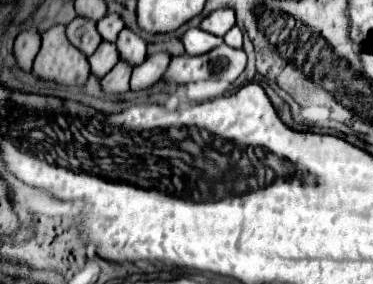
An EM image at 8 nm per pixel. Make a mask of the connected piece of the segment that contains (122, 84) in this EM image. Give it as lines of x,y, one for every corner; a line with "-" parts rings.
118,61
116,67
106,77
100,79
102,91
108,93
108,95
110,93
116,93
116,95
118,93
126,93
130,89
130,85
128,85
130,73
132,73
132,67
128,63
124,63
124,61

